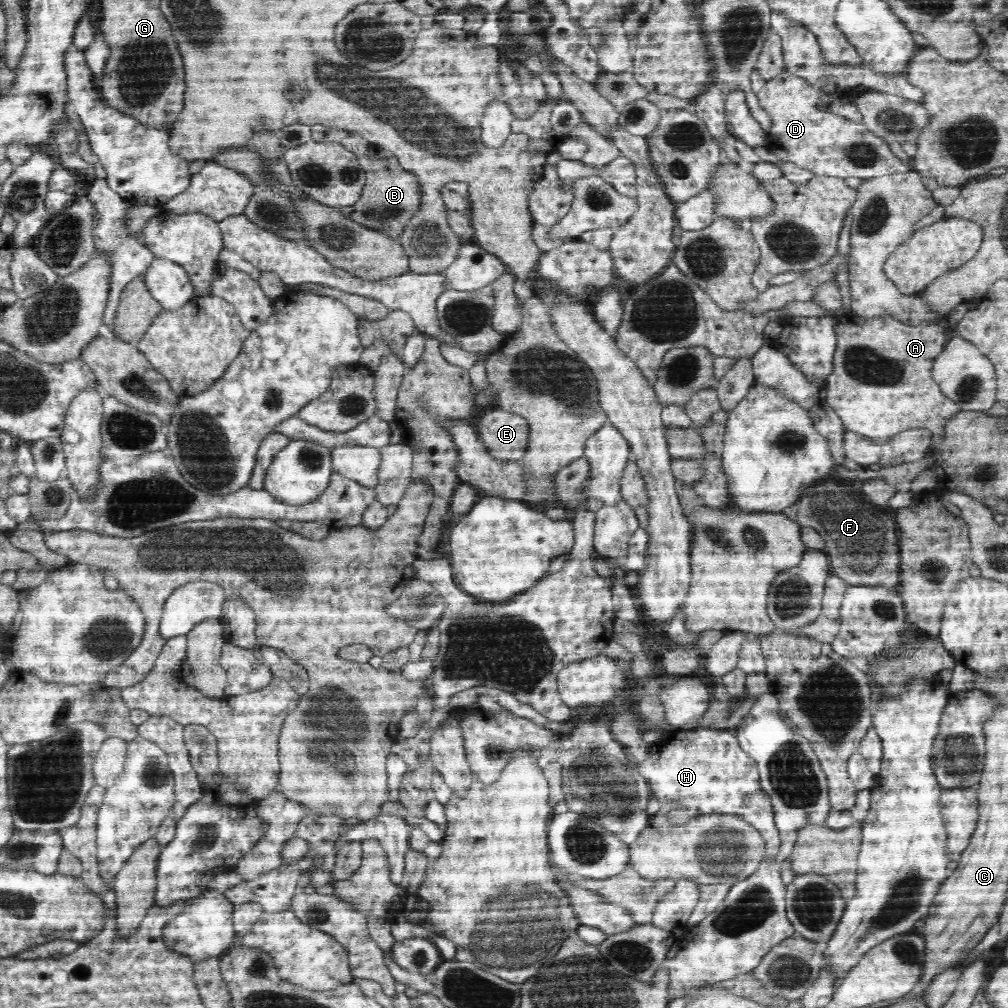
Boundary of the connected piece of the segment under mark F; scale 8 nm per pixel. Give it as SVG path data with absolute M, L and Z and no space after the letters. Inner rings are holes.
M832 481L808 486L803 495L783 513L802 527L810 527L826 540L823 552L827 555L832 574L849 585L896 586L900 582L899 535L894 518L896 509L872 502L862 487L838 485ZM878 528L878 532L876 532ZM890 550L890 552L888 552Z

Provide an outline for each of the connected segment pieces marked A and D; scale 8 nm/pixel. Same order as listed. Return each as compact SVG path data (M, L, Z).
M854 314L842 316L837 320L835 330L838 344L834 352L833 369L824 381L826 402L842 419L845 431L852 431L874 441L886 442L899 433L922 428L933 435L934 443L939 443L944 437L946 419L962 411L956 402L942 394L941 388L932 378L934 360L948 342L945 328L938 325L906 325L892 318L862 319Z
M784 70L776 78L766 81L756 97L772 119L772 128L770 132L765 132L763 146L774 152L777 158L794 163L816 175L841 179L848 176L872 179L912 170L912 163L904 164L892 152L888 143L870 132L862 122L857 123L818 109L818 102L832 102L838 96L822 94L822 88L810 84L805 78Z

